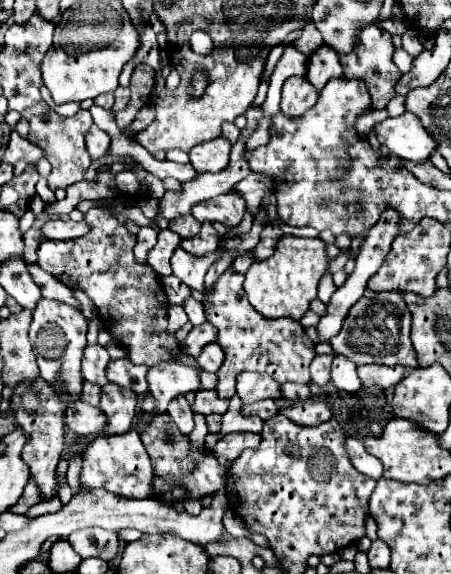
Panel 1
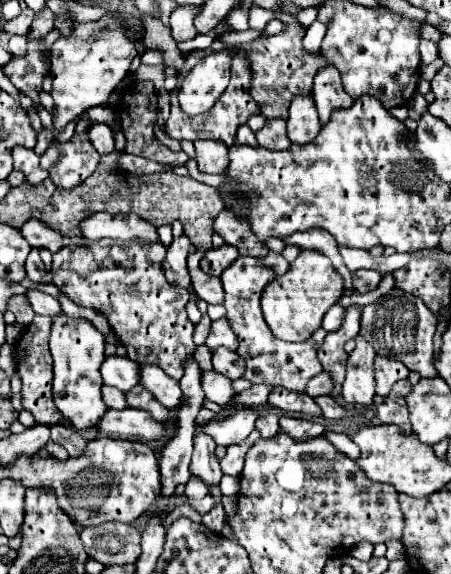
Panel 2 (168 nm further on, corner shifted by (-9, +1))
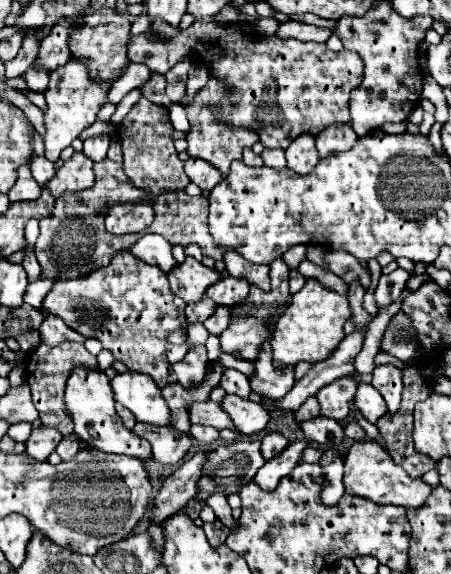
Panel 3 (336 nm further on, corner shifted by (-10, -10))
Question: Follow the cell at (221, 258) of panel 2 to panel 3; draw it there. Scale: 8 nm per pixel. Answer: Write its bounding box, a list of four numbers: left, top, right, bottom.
[206,271,248,307]

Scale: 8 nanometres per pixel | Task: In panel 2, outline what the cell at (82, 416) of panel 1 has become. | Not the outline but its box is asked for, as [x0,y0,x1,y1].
[97,408,165,442]

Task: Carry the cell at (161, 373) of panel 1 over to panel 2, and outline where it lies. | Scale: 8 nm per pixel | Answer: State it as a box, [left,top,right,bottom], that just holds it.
[203,372,237,406]

